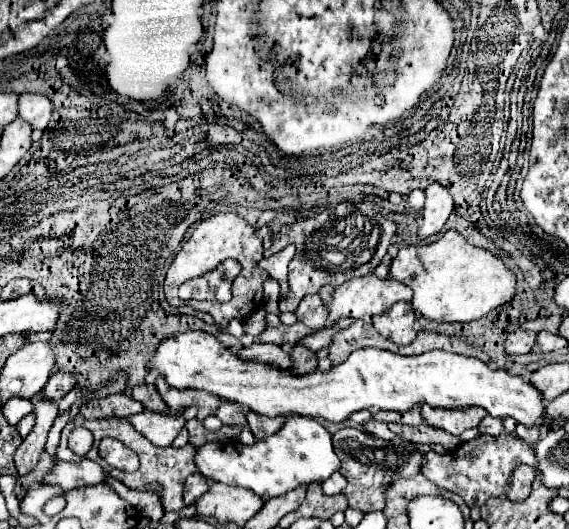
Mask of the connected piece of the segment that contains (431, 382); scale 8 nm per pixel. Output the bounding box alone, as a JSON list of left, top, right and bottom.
[149,330,551,428]

